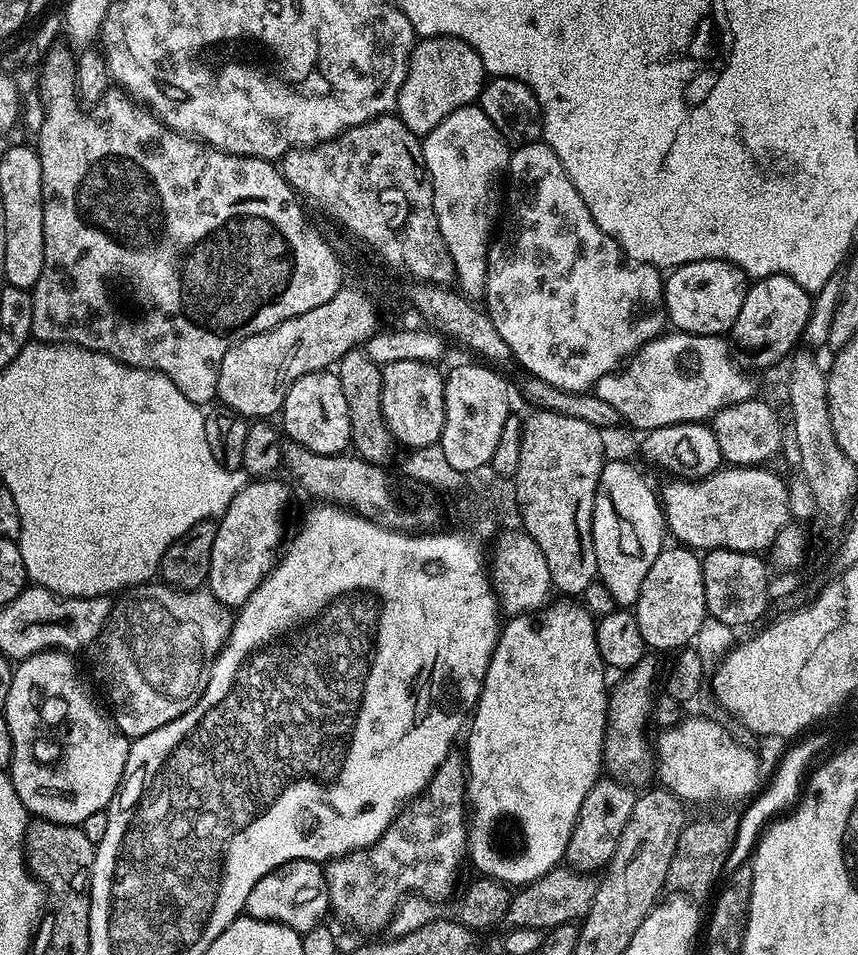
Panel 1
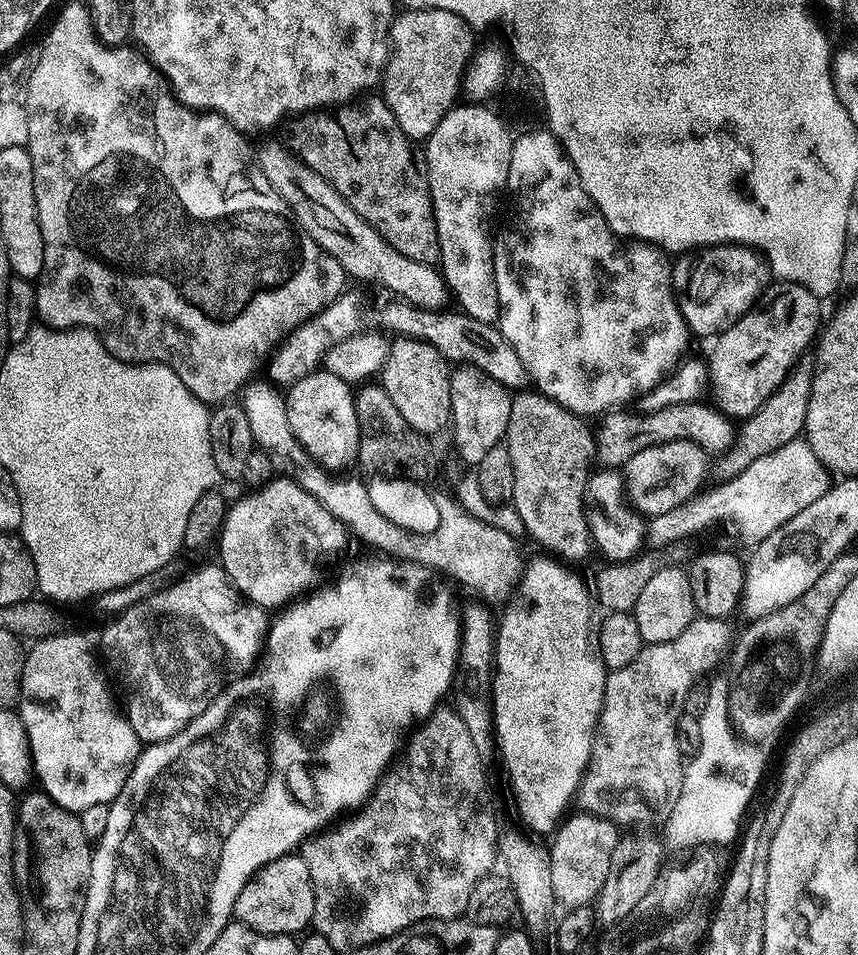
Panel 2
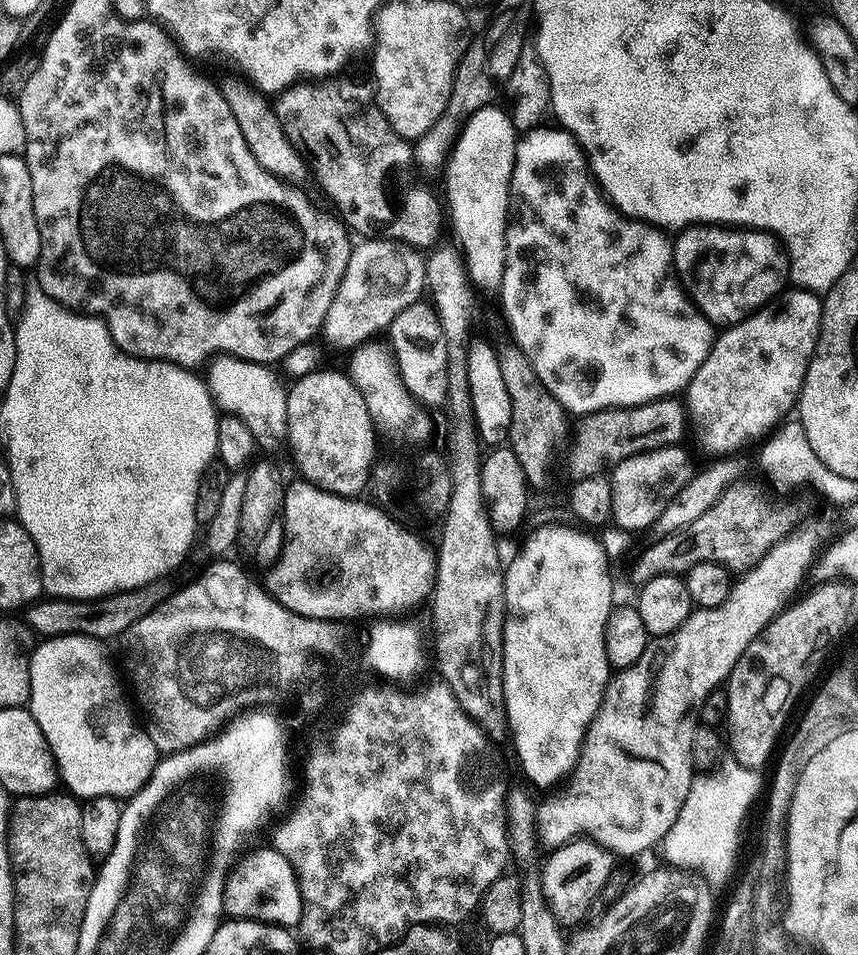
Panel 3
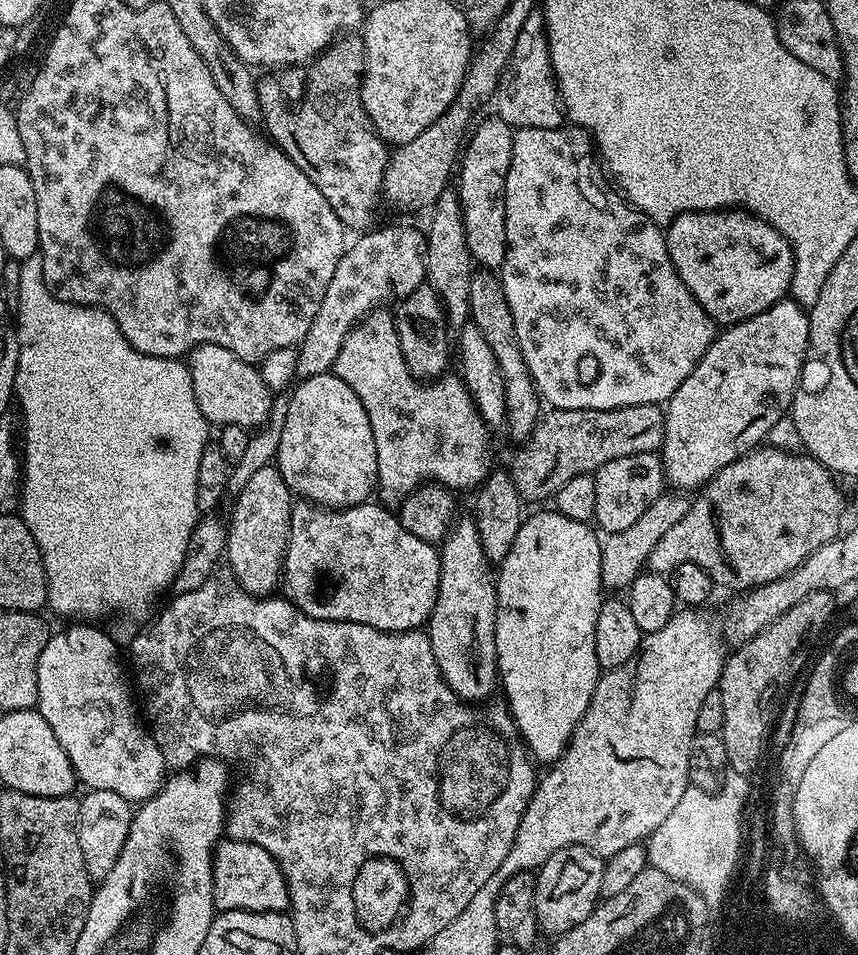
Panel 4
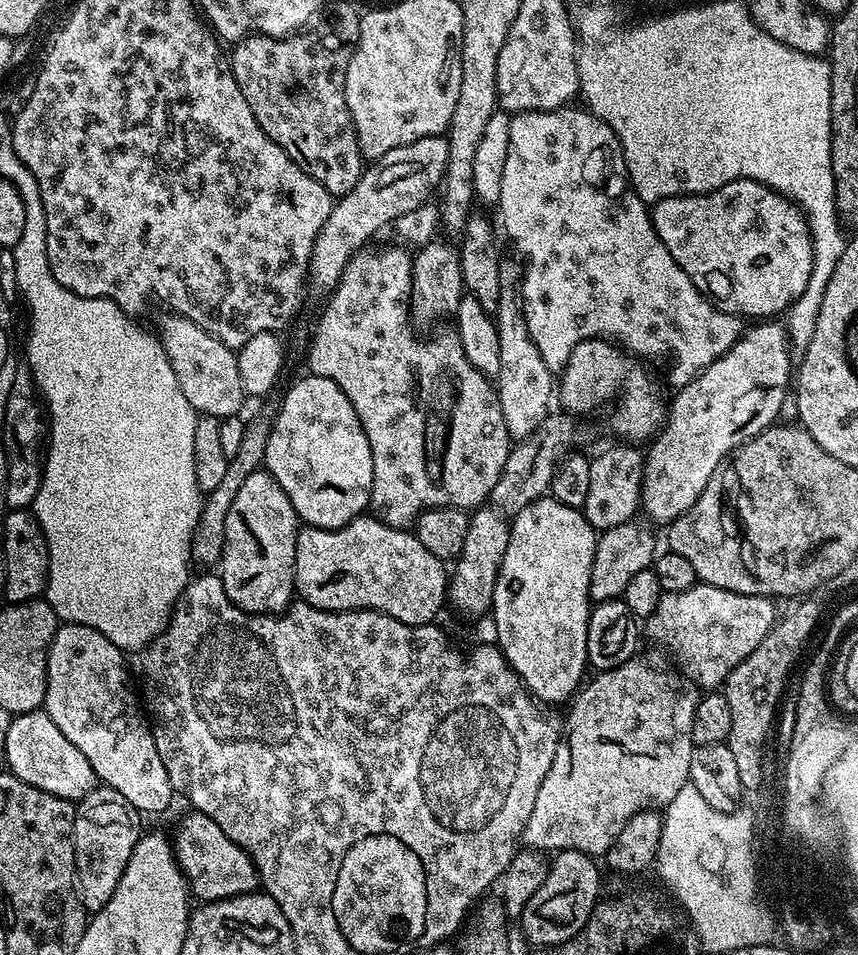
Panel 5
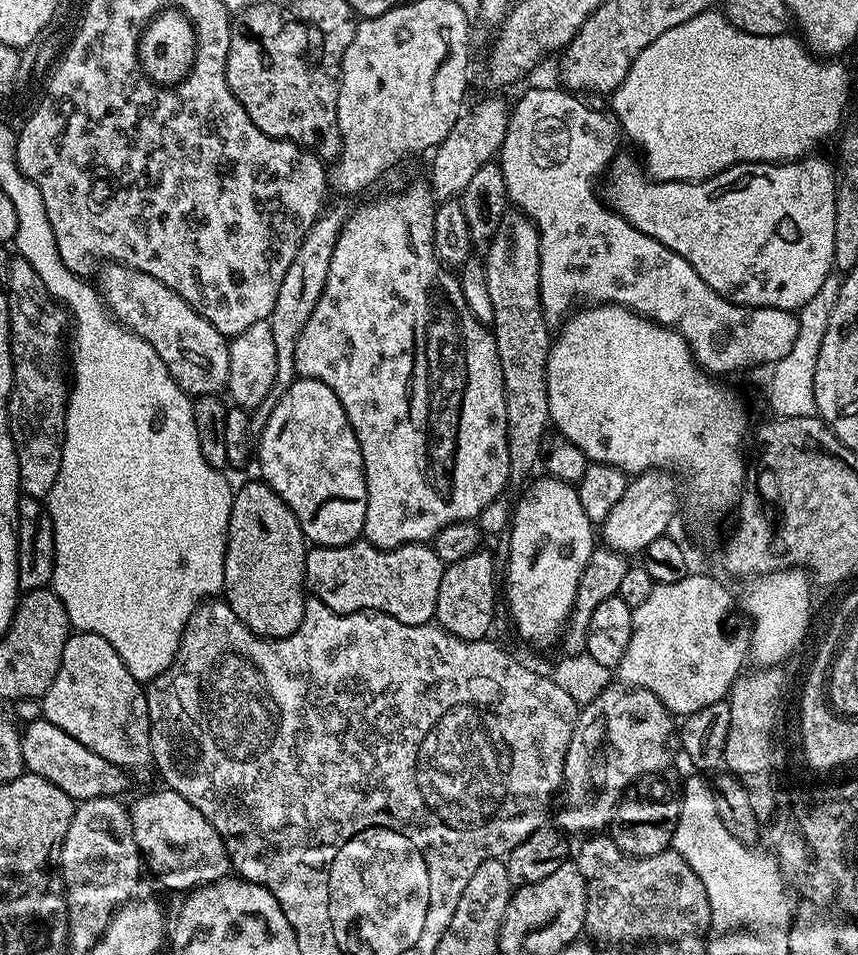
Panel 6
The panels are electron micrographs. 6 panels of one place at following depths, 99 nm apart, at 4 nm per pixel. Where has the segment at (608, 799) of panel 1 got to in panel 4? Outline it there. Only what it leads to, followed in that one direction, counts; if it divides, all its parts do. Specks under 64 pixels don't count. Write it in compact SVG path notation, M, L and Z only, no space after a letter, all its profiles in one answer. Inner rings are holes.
M571 844L550 854L550 858L546 858L546 862L538 870L532 903L534 920L540 923L541 930L549 932L549 937L555 938L569 932L574 926L578 926L578 922L587 918L601 899L603 869L604 860L581 844Z

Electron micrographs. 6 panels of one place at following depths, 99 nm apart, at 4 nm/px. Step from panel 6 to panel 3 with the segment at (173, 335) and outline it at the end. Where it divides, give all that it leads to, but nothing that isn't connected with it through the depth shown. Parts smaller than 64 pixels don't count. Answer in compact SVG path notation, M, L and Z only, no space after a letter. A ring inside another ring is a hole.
M223 354L213 359L208 367L206 383L217 409L242 418L246 426L250 426L250 434L254 434L261 453L272 454L268 452L283 449L288 439L288 388L272 373L275 371L267 364L254 364Z

